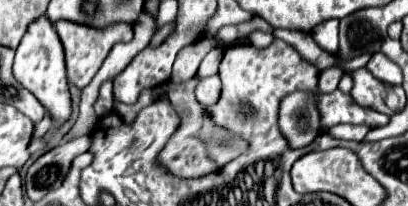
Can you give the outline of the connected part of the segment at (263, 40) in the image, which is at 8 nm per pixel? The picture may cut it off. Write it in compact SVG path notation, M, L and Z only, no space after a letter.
M263 31L251 33L251 43L253 43L255 47L259 47L259 49L265 49L267 45L271 45L271 41L273 41L273 35L271 35L271 33Z

